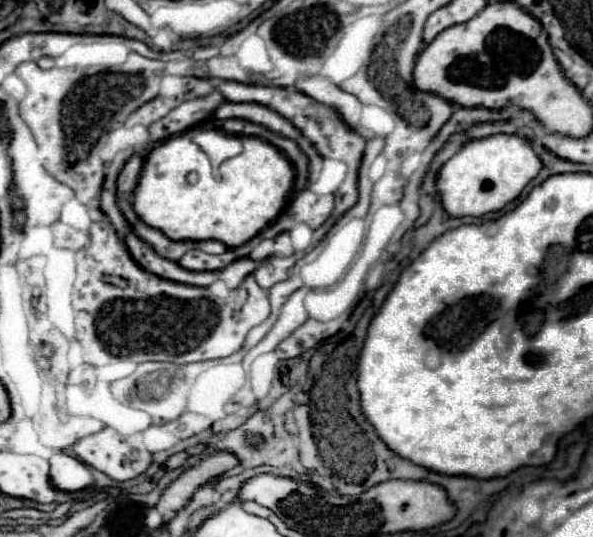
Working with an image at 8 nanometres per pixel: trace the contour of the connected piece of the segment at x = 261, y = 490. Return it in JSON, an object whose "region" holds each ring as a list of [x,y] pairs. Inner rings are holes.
{"region":[[[261,474],[261,476],[253,476],[251,480],[247,480],[239,492],[237,502],[243,500],[261,500],[261,506],[267,508],[277,508],[279,500],[285,498],[285,490],[287,488],[299,488],[297,480],[289,480],[289,478],[281,478],[281,476],[271,476],[271,474]]]}

